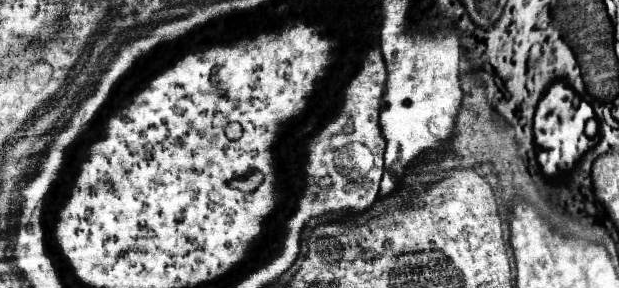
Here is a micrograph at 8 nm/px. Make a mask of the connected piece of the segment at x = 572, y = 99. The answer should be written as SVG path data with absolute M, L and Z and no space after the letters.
M557 79L545 89L535 109L533 131L535 131L535 145L537 145L535 147L537 161L547 177L553 177L563 171L571 171L573 165L595 145L595 141L585 135L585 123L593 117L595 117L593 107L585 99L581 99L567 81Z

